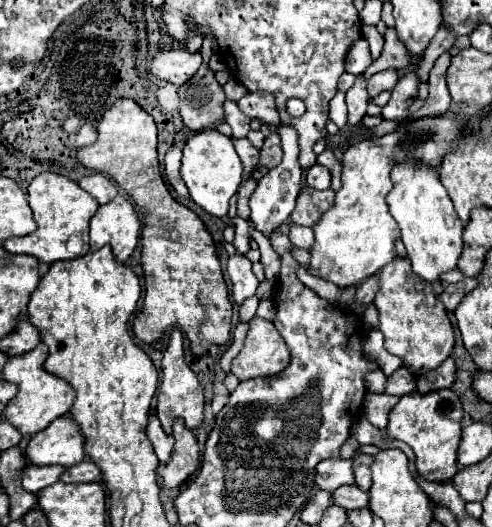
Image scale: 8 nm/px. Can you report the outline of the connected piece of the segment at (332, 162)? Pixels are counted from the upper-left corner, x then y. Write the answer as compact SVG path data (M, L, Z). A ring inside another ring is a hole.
M326 148L322 154L318 154L318 164L326 166L330 170L330 174L332 174L332 190L338 192L338 188L340 188L340 162L336 160L336 156L332 154L330 148Z

